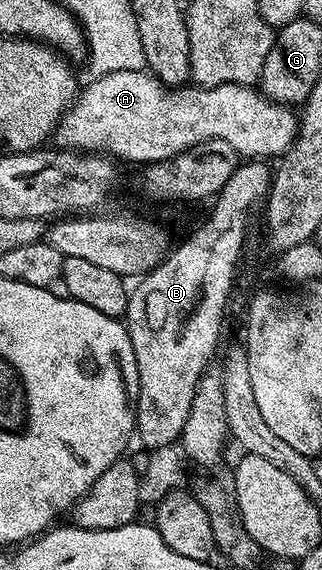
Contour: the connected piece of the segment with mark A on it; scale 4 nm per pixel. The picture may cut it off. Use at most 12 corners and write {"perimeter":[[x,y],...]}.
{"perimeter":[[103,73],[56,148],[144,167],[211,139],[277,159],[298,114],[248,85]]}

